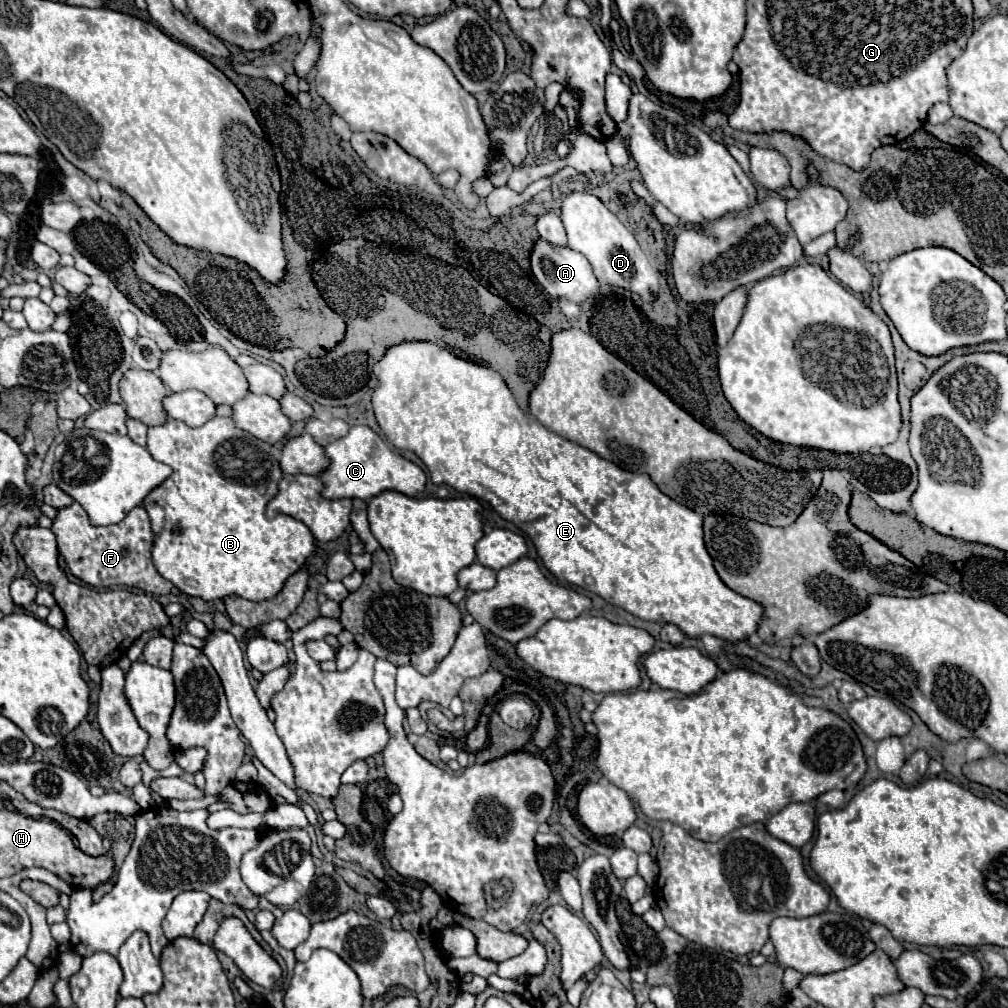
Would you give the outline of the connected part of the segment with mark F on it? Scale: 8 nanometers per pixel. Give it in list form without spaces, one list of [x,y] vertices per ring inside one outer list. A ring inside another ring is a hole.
[[[73,502],[71,506],[57,510],[51,532],[57,538],[57,550],[65,560],[69,572],[85,584],[91,584],[95,588],[129,586],[155,596],[169,594],[173,588],[173,584],[165,580],[151,562],[153,532],[143,506],[135,506],[133,510],[129,510],[119,524],[91,526],[87,520],[87,512],[77,502]]]

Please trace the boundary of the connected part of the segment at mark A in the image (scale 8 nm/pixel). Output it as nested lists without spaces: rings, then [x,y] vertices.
[[[539,240],[531,252],[531,268],[539,284],[555,298],[565,298],[575,304],[583,304],[587,298],[599,294],[599,282],[591,270],[587,258],[571,248],[555,248],[547,240]]]

